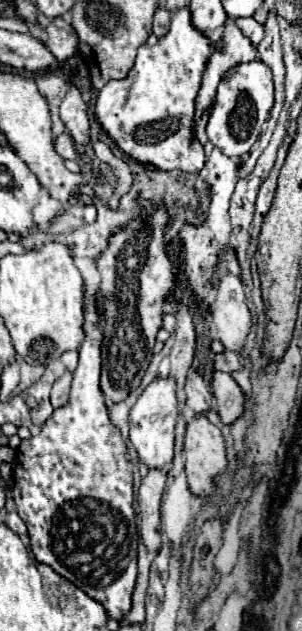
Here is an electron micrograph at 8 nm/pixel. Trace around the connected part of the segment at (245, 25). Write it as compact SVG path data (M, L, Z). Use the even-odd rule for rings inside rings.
M236 18L234 22L242 30L242 34L252 40L252 44L258 44L264 38L264 26L258 24L254 18Z

